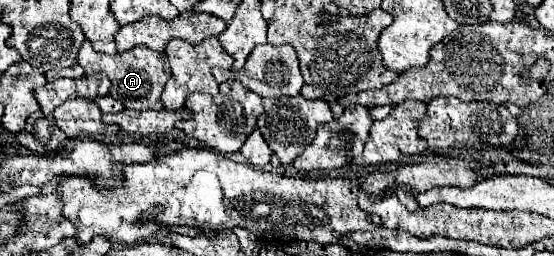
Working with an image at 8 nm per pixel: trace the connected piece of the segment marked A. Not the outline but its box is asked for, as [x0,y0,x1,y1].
[78,39,170,109]

